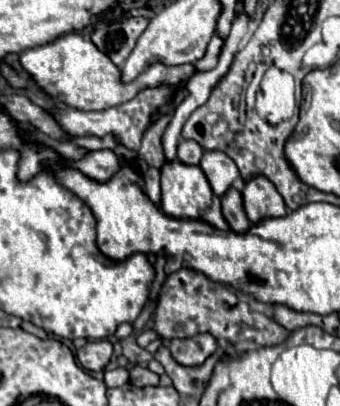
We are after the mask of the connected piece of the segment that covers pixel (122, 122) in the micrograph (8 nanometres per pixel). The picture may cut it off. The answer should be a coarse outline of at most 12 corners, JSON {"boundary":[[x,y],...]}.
{"boundary":[[170,87],[144,89],[104,111],[56,103],[46,113],[68,135],[104,137],[140,149],[152,111]]}

